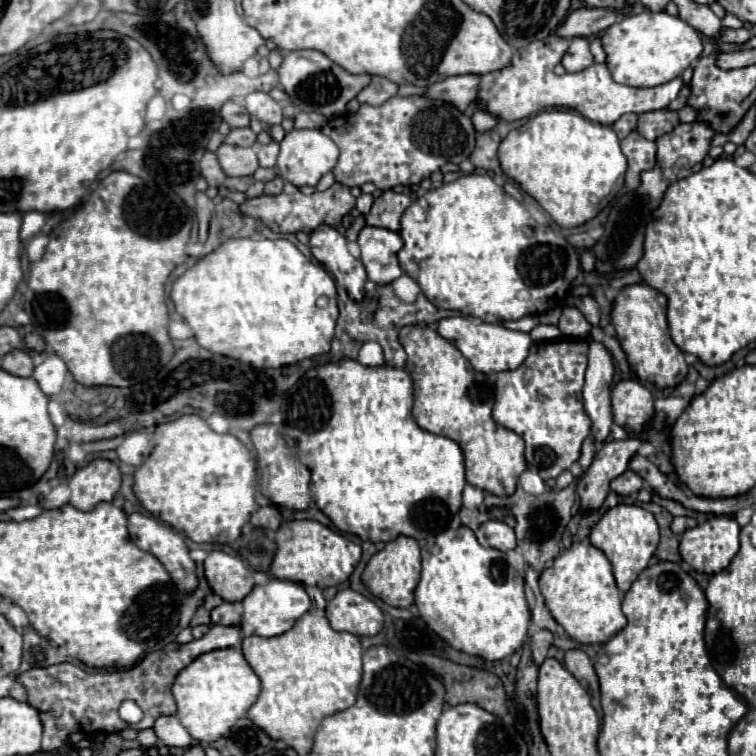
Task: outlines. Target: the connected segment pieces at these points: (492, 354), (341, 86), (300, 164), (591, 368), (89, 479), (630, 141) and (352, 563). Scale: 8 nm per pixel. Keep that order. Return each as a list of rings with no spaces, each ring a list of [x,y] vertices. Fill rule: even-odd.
[[[451,316],[451,318],[443,318],[439,320],[439,328],[437,332],[453,342],[461,354],[469,360],[469,364],[483,374],[491,374],[491,372],[503,372],[503,370],[515,370],[517,366],[523,364],[523,360],[529,354],[529,346],[531,346],[531,338],[529,334],[523,332],[513,332],[507,330],[501,324],[487,324],[487,322],[475,322],[469,316]]]
[[[297,50],[287,52],[283,56],[281,66],[277,68],[279,84],[283,86],[285,94],[291,98],[299,112],[319,112],[327,118],[341,116],[345,112],[345,104],[355,98],[361,88],[369,84],[369,74],[349,74],[339,64],[329,60],[325,54],[317,50]]]
[[[293,128],[281,140],[277,170],[279,170],[279,176],[283,180],[287,180],[295,186],[315,186],[323,174],[333,170],[333,166],[337,164],[337,158],[339,158],[339,148],[321,130],[309,130],[309,128],[297,130],[297,128]]]
[[[601,342],[589,344],[589,364],[585,372],[583,384],[583,402],[585,412],[593,420],[591,434],[597,442],[603,442],[611,430],[613,414],[611,414],[611,380],[615,374],[613,358]]]
[[[91,460],[69,480],[71,504],[77,510],[93,510],[99,502],[111,502],[121,486],[119,466],[109,460]]]
[[[633,130],[627,138],[621,140],[621,150],[627,158],[625,182],[629,188],[637,188],[639,174],[655,166],[655,142],[645,140],[639,132]]]
[[[293,520],[281,524],[275,540],[277,540],[277,554],[273,558],[269,576],[293,580],[305,586],[319,586],[319,588],[339,586],[351,576],[351,572],[361,560],[359,544],[315,520]]]

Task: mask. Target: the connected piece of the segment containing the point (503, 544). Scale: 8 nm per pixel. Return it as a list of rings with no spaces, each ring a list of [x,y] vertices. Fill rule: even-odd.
[[[485,522],[479,526],[481,534],[487,540],[487,546],[497,548],[501,552],[515,548],[515,532],[505,522]]]

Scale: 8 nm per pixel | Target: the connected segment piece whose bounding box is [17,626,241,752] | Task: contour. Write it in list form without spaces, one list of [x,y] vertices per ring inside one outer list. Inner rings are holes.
[[[211,626],[209,632],[193,640],[191,644],[167,644],[163,650],[149,652],[139,664],[127,670],[115,672],[87,672],[75,664],[55,664],[47,668],[31,668],[17,676],[17,680],[27,690],[27,704],[33,704],[37,712],[41,712],[41,724],[45,724],[41,752],[51,752],[61,748],[67,740],[65,736],[73,732],[121,732],[131,724],[119,718],[119,706],[123,700],[135,700],[143,710],[143,720],[133,724],[135,730],[151,728],[157,716],[173,716],[175,700],[171,694],[171,686],[175,676],[189,666],[199,654],[211,652],[217,648],[235,646],[241,638],[241,630],[237,626]]]

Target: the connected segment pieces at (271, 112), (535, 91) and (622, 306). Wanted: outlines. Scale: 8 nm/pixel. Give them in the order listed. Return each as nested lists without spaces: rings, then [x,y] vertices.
[[[253,92],[245,96],[245,108],[247,112],[267,124],[281,124],[283,120],[283,112],[279,102],[275,102],[269,94],[265,92]]]
[[[537,40],[525,48],[515,50],[511,66],[483,74],[481,88],[477,92],[477,100],[485,104],[485,112],[489,112],[497,120],[521,120],[531,114],[537,114],[543,108],[555,108],[555,106],[567,106],[577,112],[581,112],[585,118],[607,124],[611,126],[619,116],[635,112],[653,112],[669,106],[671,100],[677,98],[683,80],[675,78],[671,82],[653,86],[653,88],[633,88],[625,84],[617,84],[609,70],[607,64],[593,64],[589,68],[589,88],[583,88],[583,76],[585,72],[575,72],[575,74],[555,74],[549,64],[549,40]]]
[[[647,284],[625,286],[615,298],[611,322],[617,330],[621,348],[631,364],[631,370],[641,382],[651,382],[659,388],[673,388],[687,376],[685,354],[671,340],[667,326],[667,298]]]

